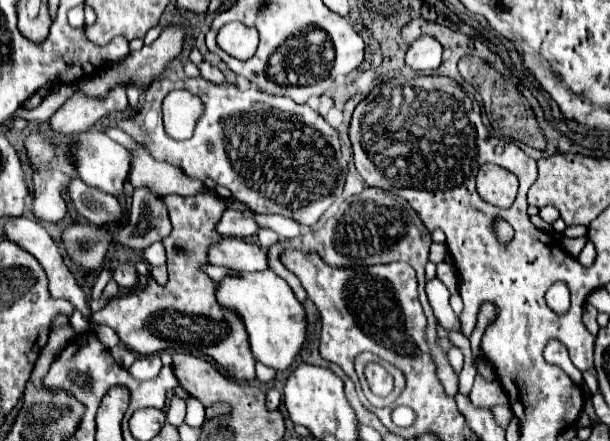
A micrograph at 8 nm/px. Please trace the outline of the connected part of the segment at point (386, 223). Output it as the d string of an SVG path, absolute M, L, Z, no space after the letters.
M366 188L360 196L350 196L342 202L338 214L334 214L322 228L318 230L310 230L306 236L298 236L286 242L278 242L276 246L272 246L268 250L268 264L270 268L282 276L288 286L294 290L296 298L300 300L300 304L306 310L306 318L308 318L308 342L302 348L302 360L306 364L314 364L314 366L324 366L324 358L318 352L318 344L320 344L320 314L316 310L316 306L306 300L306 290L302 288L300 280L280 262L282 252L286 252L288 248L294 250L302 250L302 252L316 252L326 264L336 266L336 268L356 268L356 266L374 266L374 264L388 264L394 260L400 262L408 262L416 274L418 274L418 292L420 292L420 304L424 308L424 314L428 318L428 328L426 328L426 340L428 340L428 348L432 352L432 362L436 364L436 374L444 386L444 392L448 392L448 396L456 396L458 392L458 376L452 370L452 366L448 364L448 356L438 348L436 344L436 316L432 314L432 308L428 304L426 292L424 292L424 266L428 262L428 248L432 243L431 235L424 228L424 224L420 222L420 218L416 216L416 212L410 208L410 204L394 194L388 194L384 190L378 188Z

